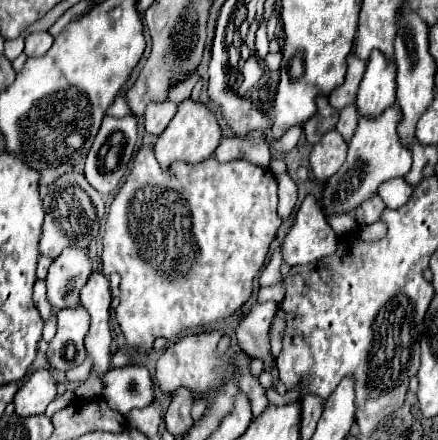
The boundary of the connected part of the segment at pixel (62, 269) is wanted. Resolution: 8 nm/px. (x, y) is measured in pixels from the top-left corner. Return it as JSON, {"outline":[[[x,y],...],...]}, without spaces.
{"outline":[[[68,247],[58,259],[52,261],[46,287],[48,301],[54,309],[78,307],[80,305],[80,289],[92,273],[92,263],[88,253],[78,247]]]}

